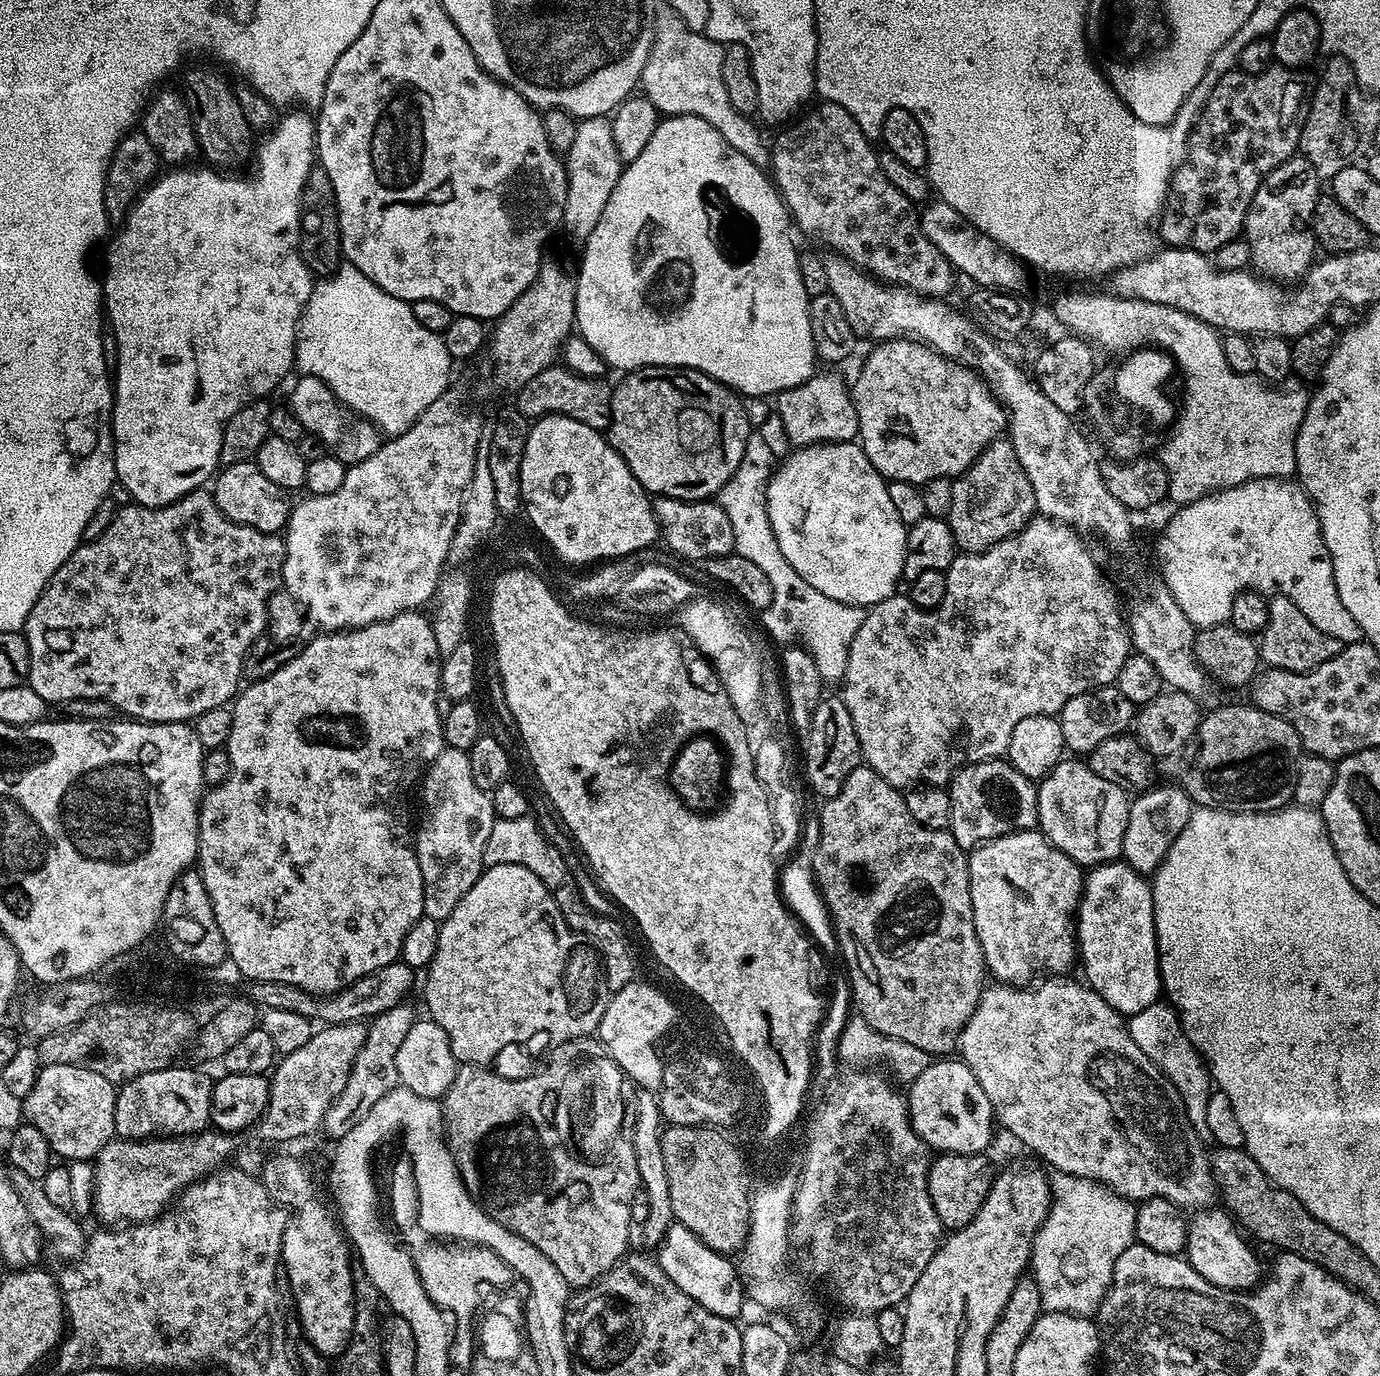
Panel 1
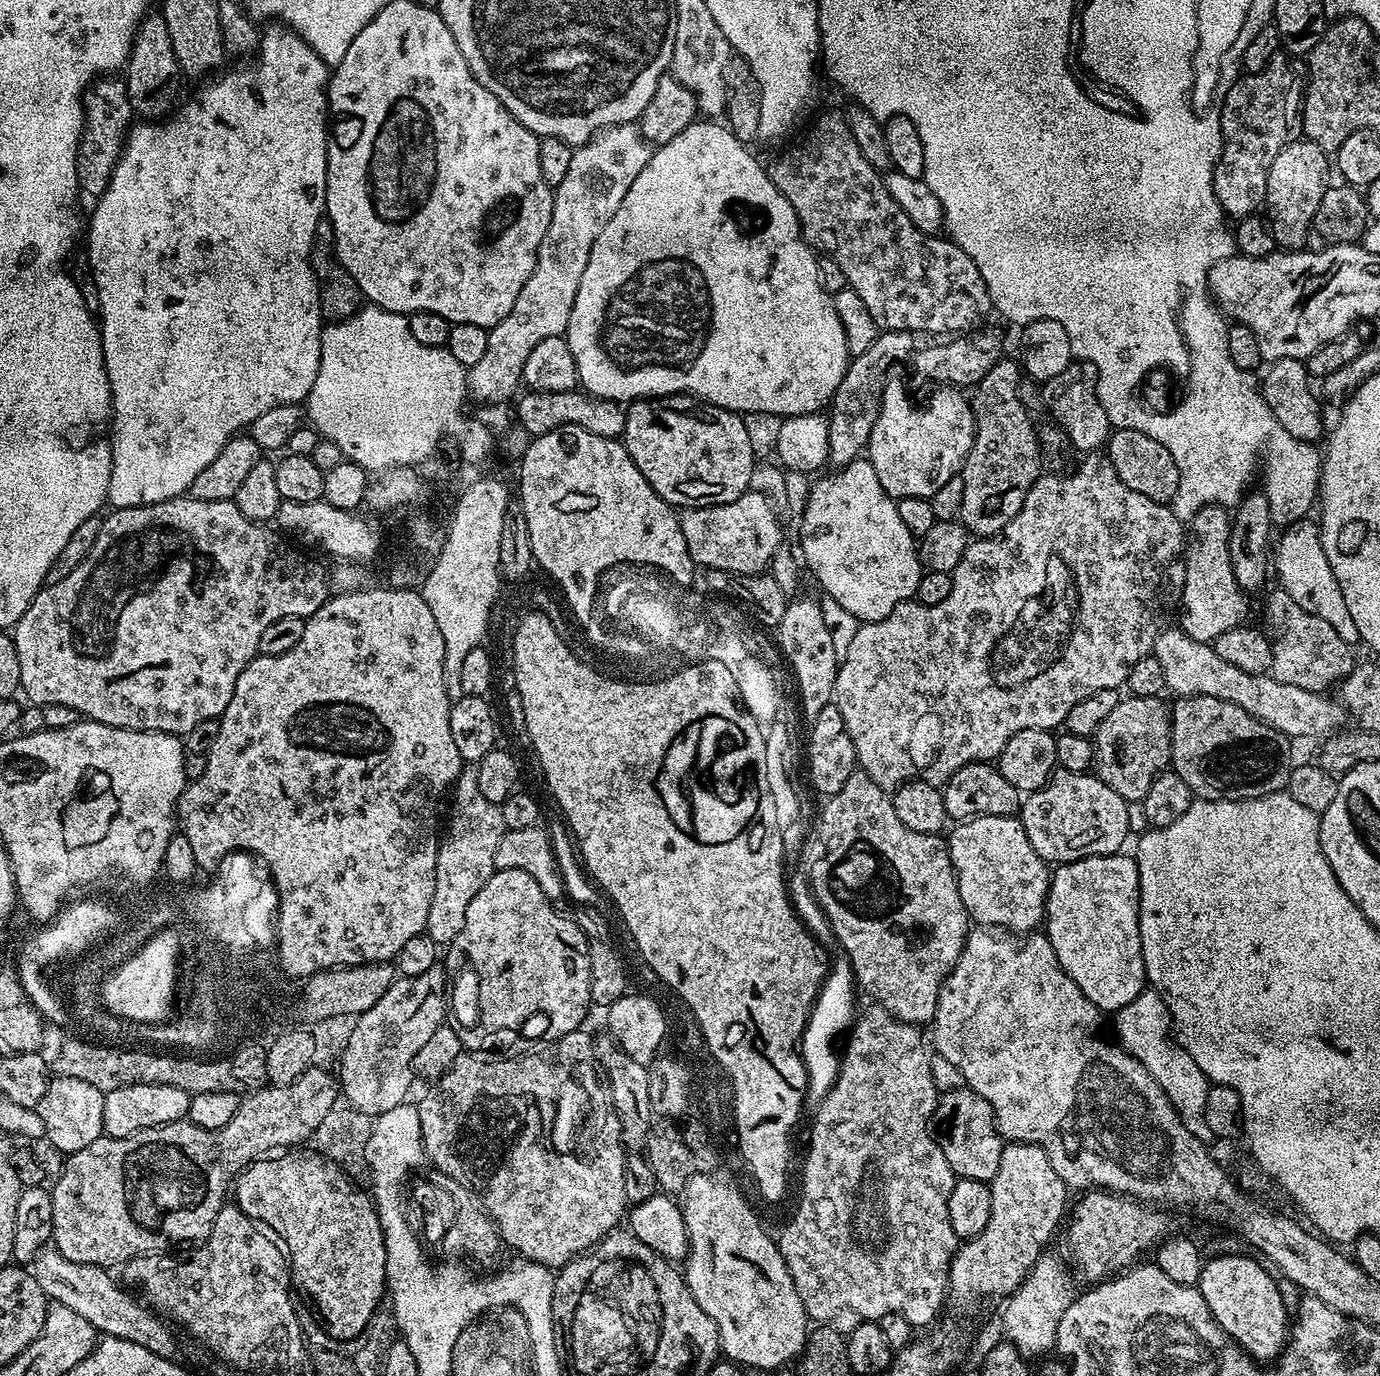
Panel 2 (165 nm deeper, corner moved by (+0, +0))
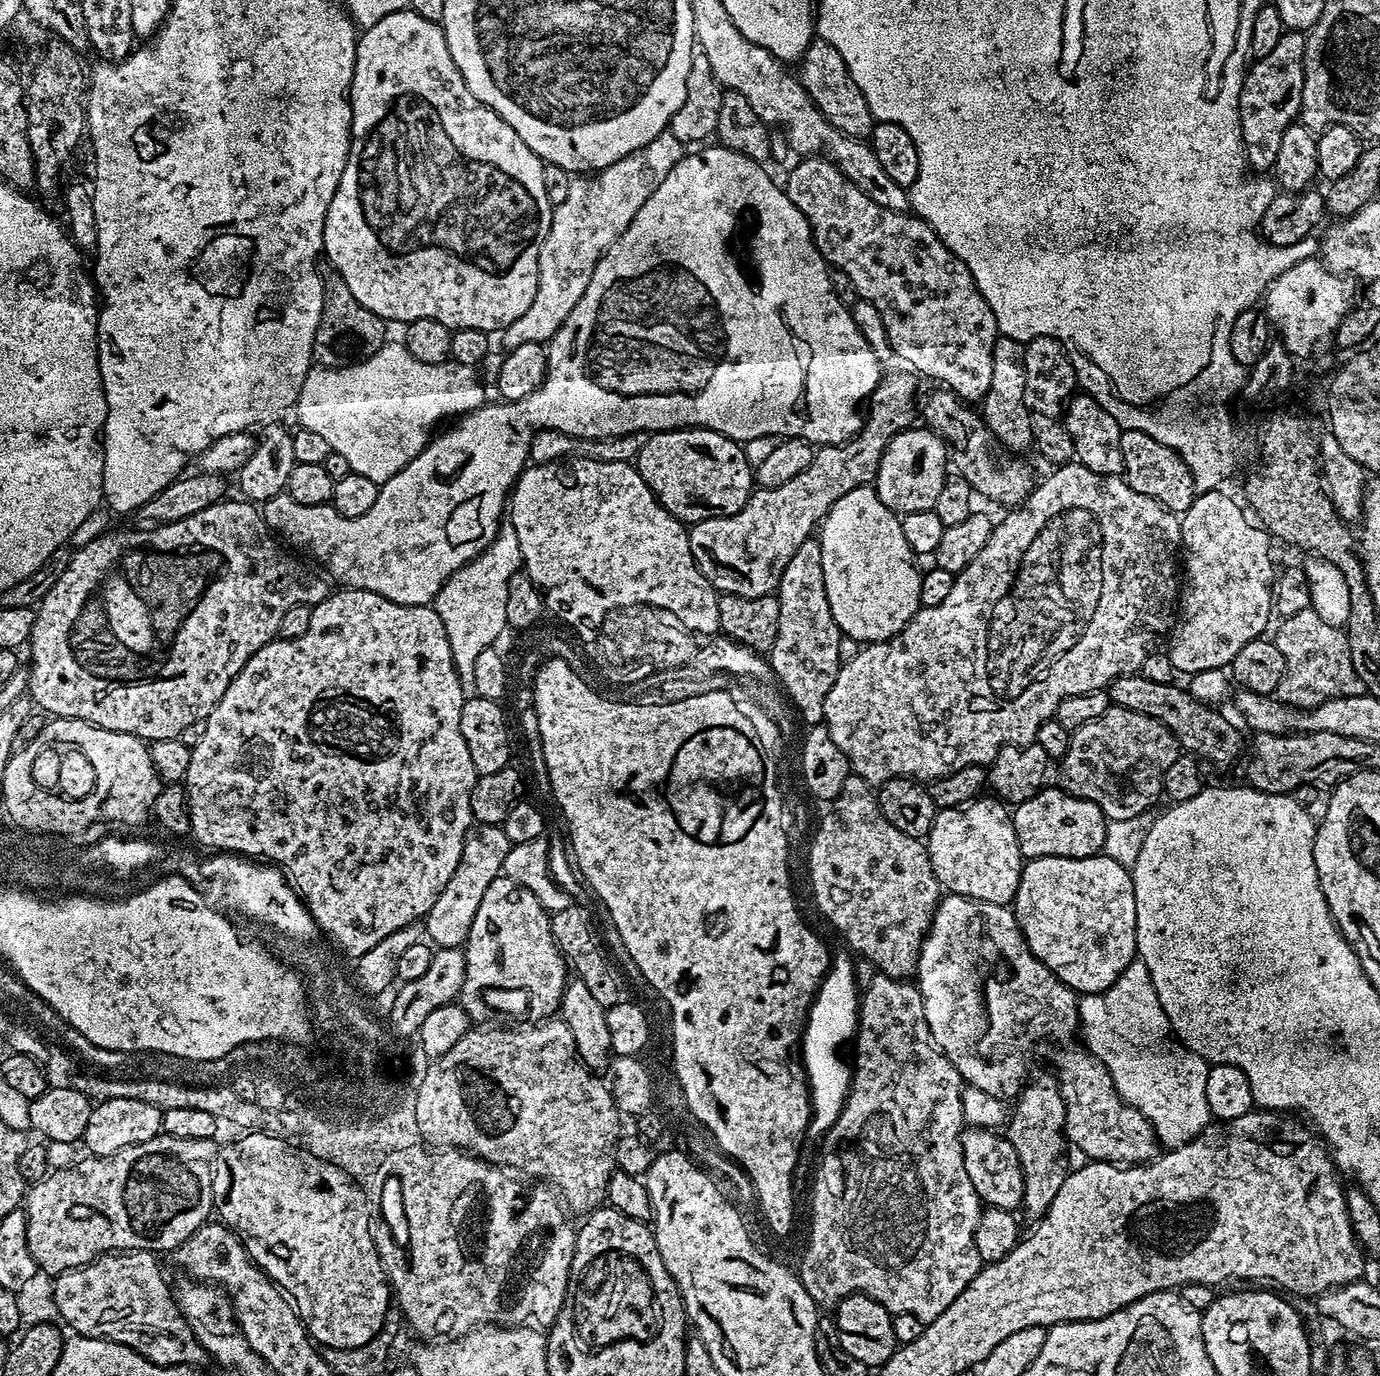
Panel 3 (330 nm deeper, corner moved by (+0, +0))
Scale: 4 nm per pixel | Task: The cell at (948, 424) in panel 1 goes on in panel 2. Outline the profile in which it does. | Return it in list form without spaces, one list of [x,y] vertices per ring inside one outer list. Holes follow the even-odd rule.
[[[896,382],[889,383],[884,390],[884,398],[880,401],[880,413],[874,422],[874,430],[870,430],[870,438],[866,449],[866,459],[874,466],[874,474],[878,474],[878,482],[893,498],[905,496],[931,498],[950,478],[957,475],[964,467],[964,459],[972,449],[976,437],[976,419],[972,416],[972,405],[969,397],[964,396],[959,387],[940,386],[936,393],[928,400],[925,408],[915,408],[908,401],[904,388]]]

